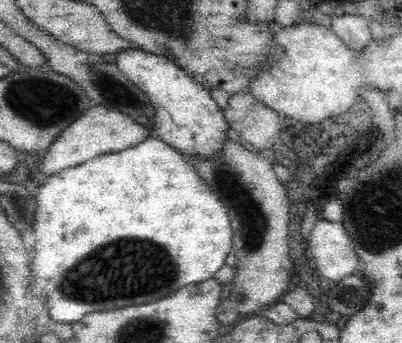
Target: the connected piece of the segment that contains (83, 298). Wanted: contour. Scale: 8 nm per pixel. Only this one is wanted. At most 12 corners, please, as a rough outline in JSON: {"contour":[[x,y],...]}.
{"contour":[[154,137],[35,192],[53,323],[215,277],[228,210]]}

